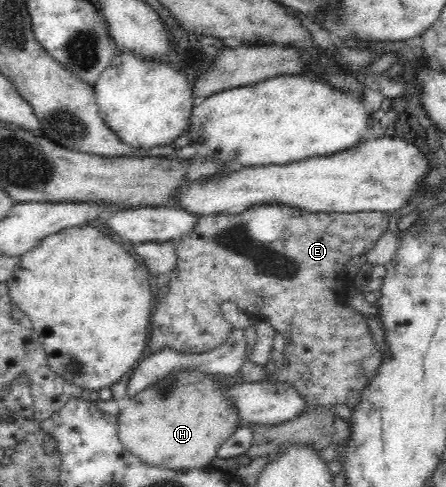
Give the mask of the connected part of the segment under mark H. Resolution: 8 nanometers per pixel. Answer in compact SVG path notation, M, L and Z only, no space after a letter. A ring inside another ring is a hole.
M178 372L166 380L150 386L126 399L116 415L118 439L122 447L146 464L164 469L180 470L202 468L216 461L216 452L221 444L238 428L238 413L230 399L222 397L221 386L214 382L212 375L202 372Z

